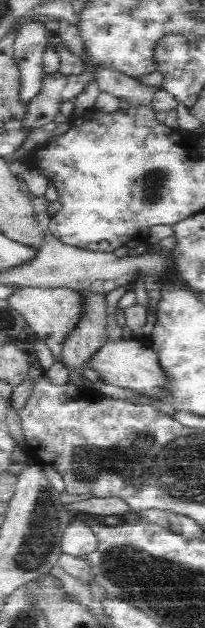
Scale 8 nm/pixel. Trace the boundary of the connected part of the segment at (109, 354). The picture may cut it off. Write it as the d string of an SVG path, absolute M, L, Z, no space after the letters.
M138 336L126 341L123 339L108 339L83 362L83 369L95 370L101 380L109 385L115 385L121 388L129 388L137 394L148 394L148 396L158 396L162 400L169 402L169 393L165 386L164 374L159 372L159 359L157 354L147 346L143 339Z

